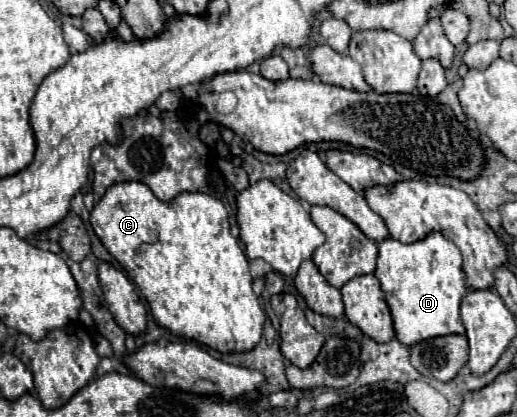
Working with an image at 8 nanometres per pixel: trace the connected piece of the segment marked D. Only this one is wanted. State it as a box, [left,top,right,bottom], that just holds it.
[375,231,469,347]

